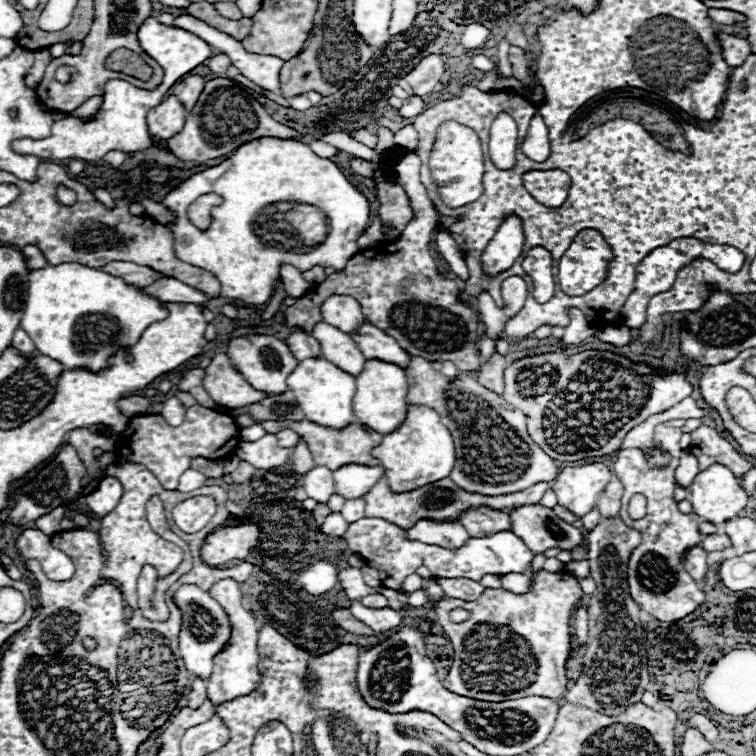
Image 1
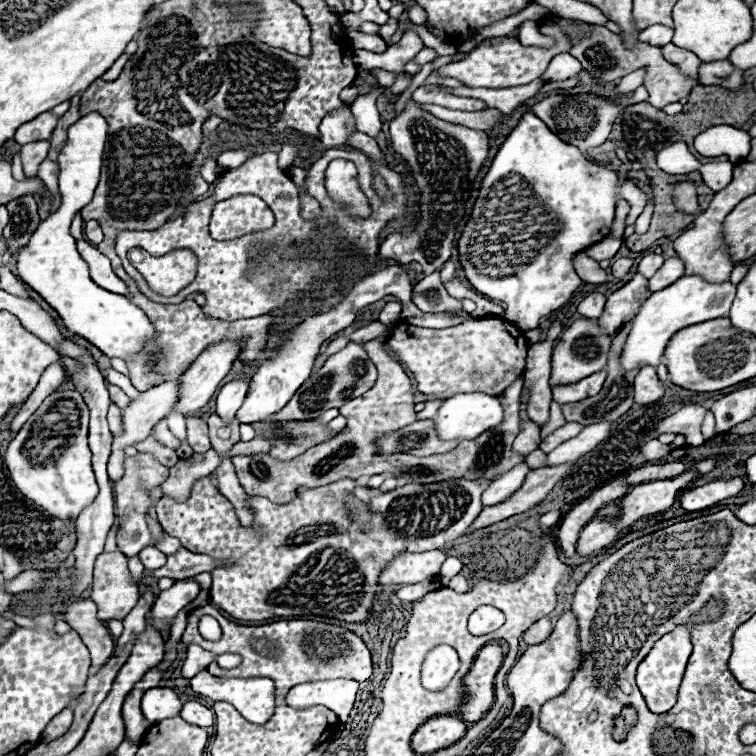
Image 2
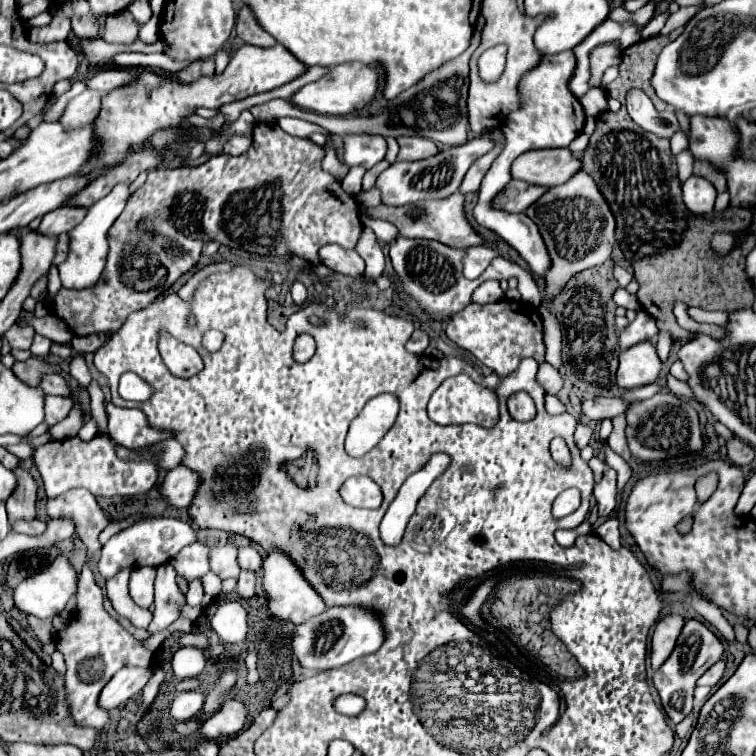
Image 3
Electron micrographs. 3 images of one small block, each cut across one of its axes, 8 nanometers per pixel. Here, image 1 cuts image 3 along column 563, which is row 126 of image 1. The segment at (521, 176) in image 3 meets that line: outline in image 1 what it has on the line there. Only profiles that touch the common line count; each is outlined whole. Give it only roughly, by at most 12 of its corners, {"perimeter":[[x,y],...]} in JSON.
{"perimeter":[[176,96],[154,106],[150,134],[162,142],[186,122],[186,108]]}

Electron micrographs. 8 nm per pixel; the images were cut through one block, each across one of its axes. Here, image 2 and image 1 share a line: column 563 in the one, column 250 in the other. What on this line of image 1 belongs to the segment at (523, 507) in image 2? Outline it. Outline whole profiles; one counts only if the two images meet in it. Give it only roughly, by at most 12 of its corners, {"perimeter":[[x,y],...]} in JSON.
{"perimeter":[[240,462],[232,472],[236,484],[248,482],[254,476],[254,466]]}

